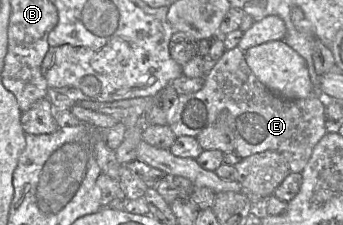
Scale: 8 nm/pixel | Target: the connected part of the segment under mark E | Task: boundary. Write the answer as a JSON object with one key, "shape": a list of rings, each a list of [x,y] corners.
{"shape":[[[235,47],[225,50],[211,71],[204,76],[204,85],[199,91],[178,97],[168,126],[176,137],[196,137],[201,131],[212,125],[221,112],[226,111],[228,126],[234,136],[234,152],[241,159],[271,150],[285,158],[290,172],[301,173],[309,161],[315,145],[327,133],[324,109],[325,105],[318,96],[287,100],[274,94],[254,75],[246,63],[244,51]]]}

